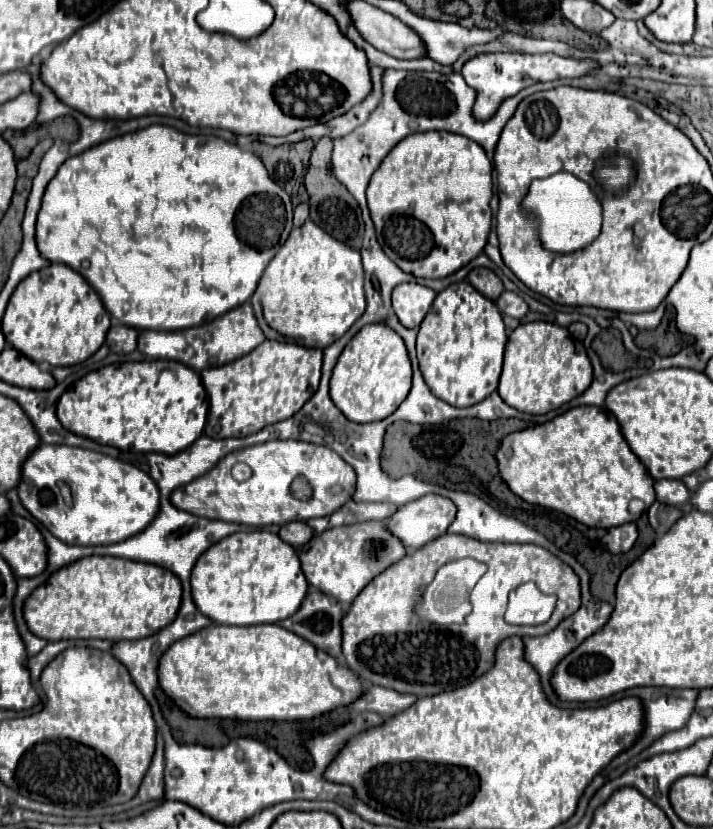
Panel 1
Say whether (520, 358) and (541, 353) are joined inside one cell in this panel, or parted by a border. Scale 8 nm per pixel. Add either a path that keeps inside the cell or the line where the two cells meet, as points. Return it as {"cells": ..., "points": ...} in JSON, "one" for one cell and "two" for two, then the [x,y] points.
{"cells":"one","points":[[529,352]]}

